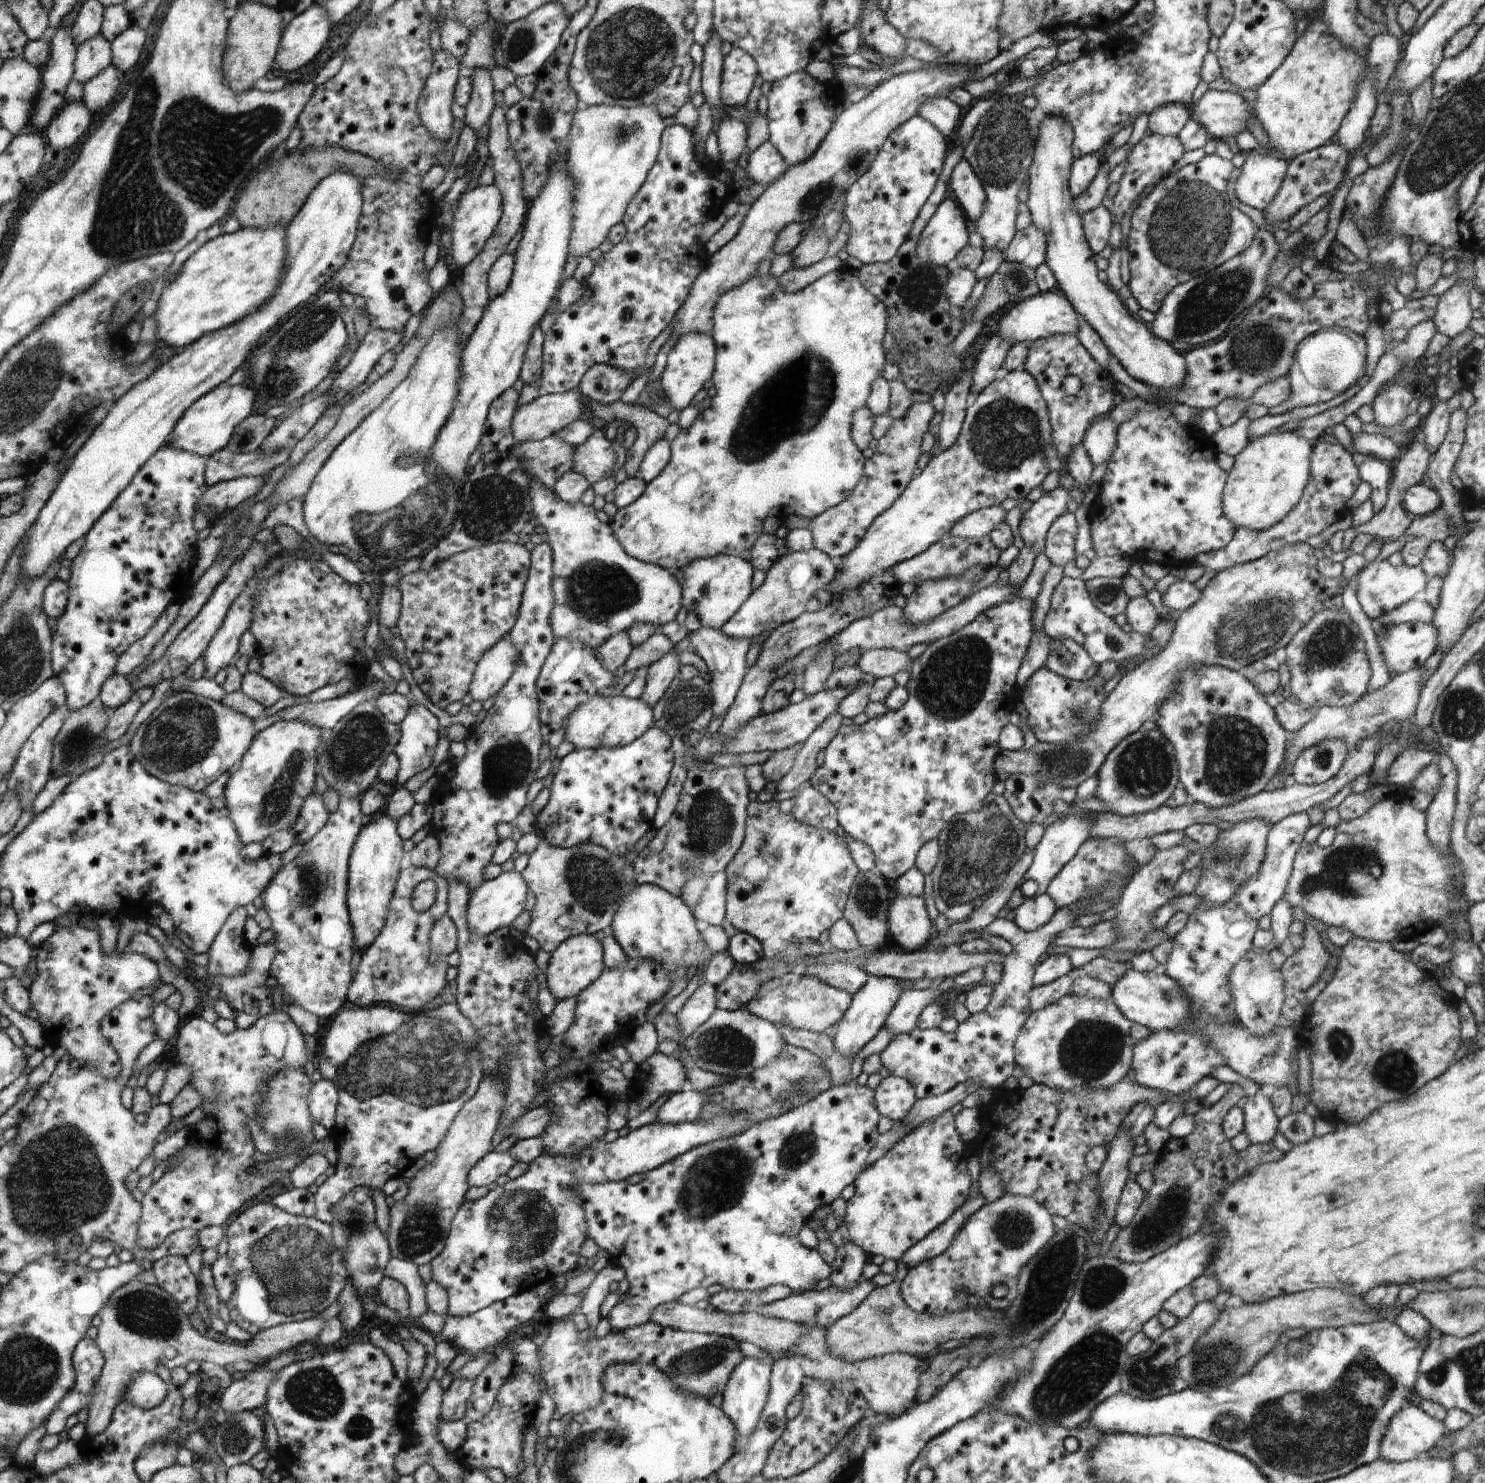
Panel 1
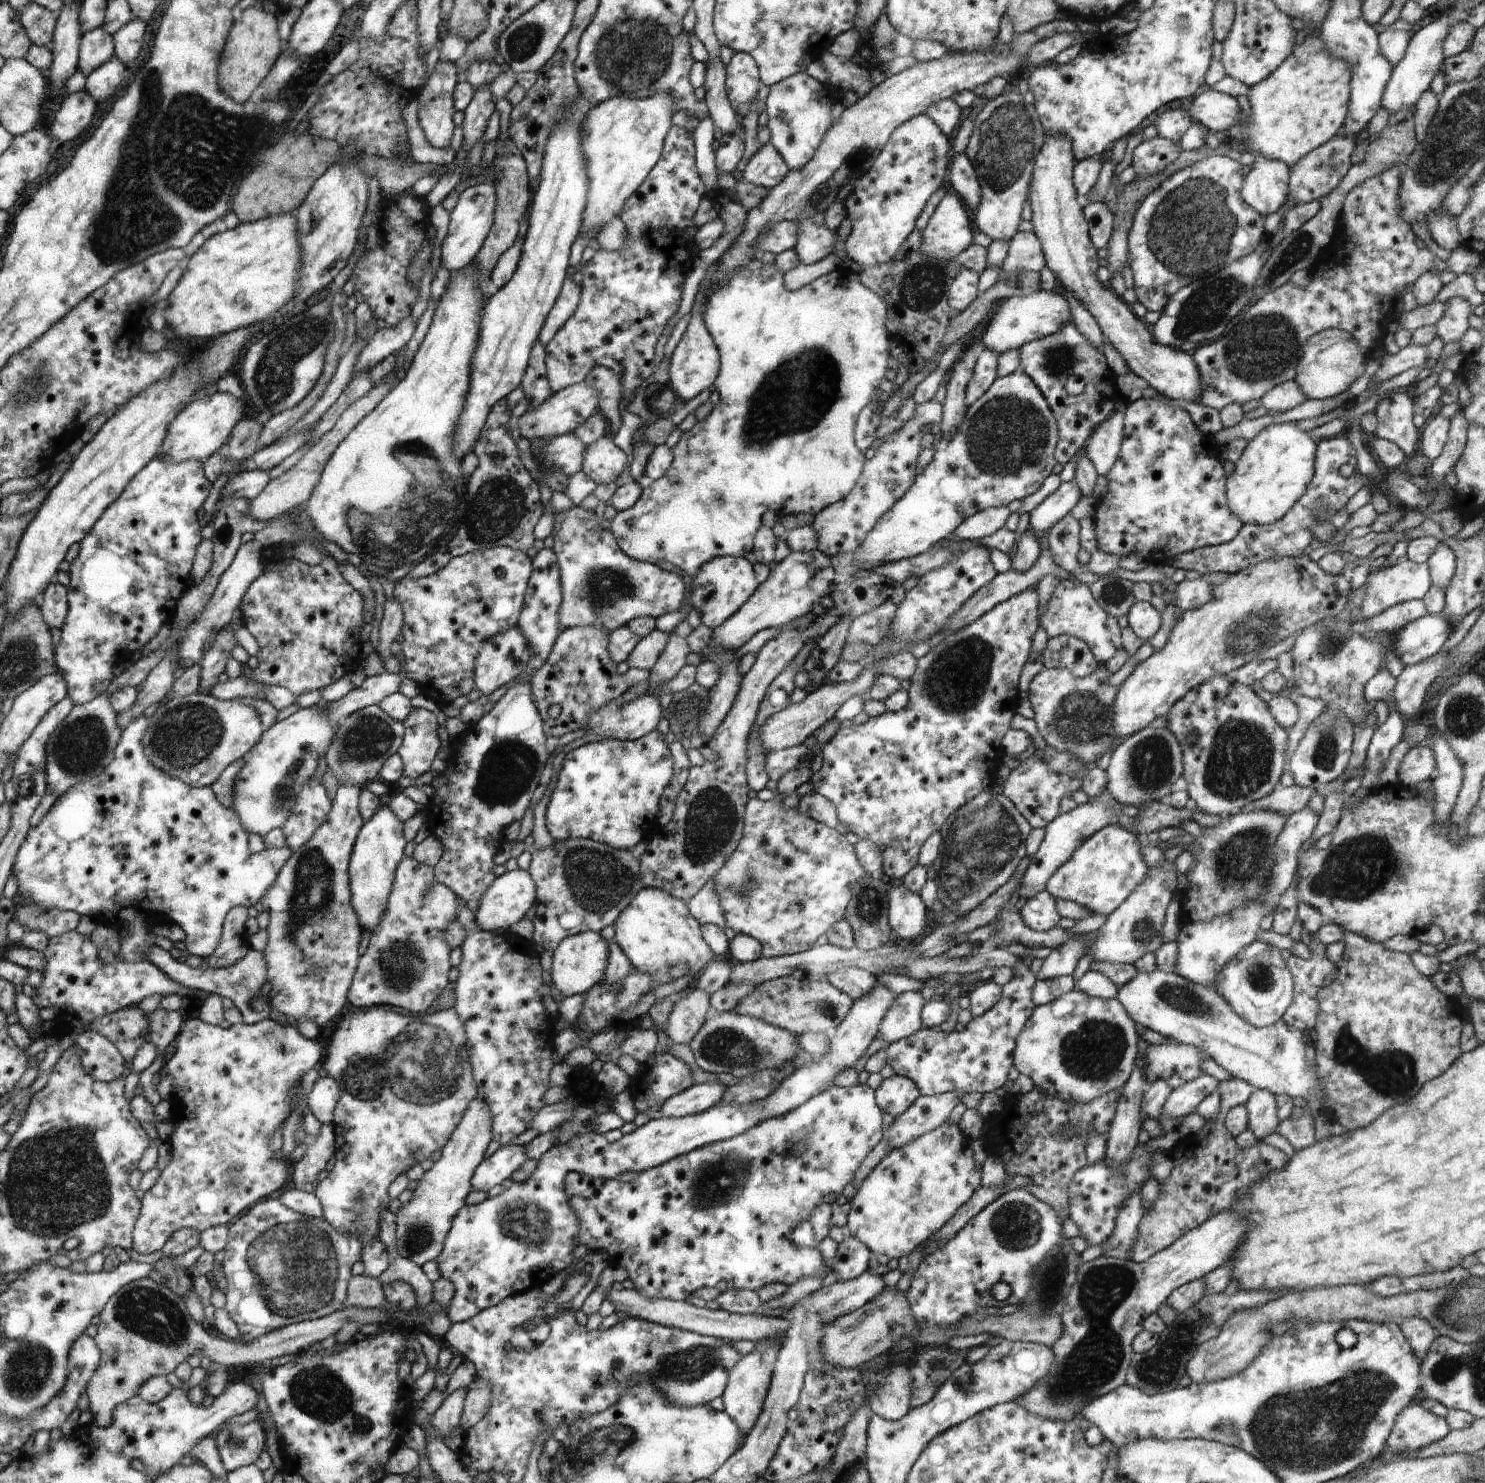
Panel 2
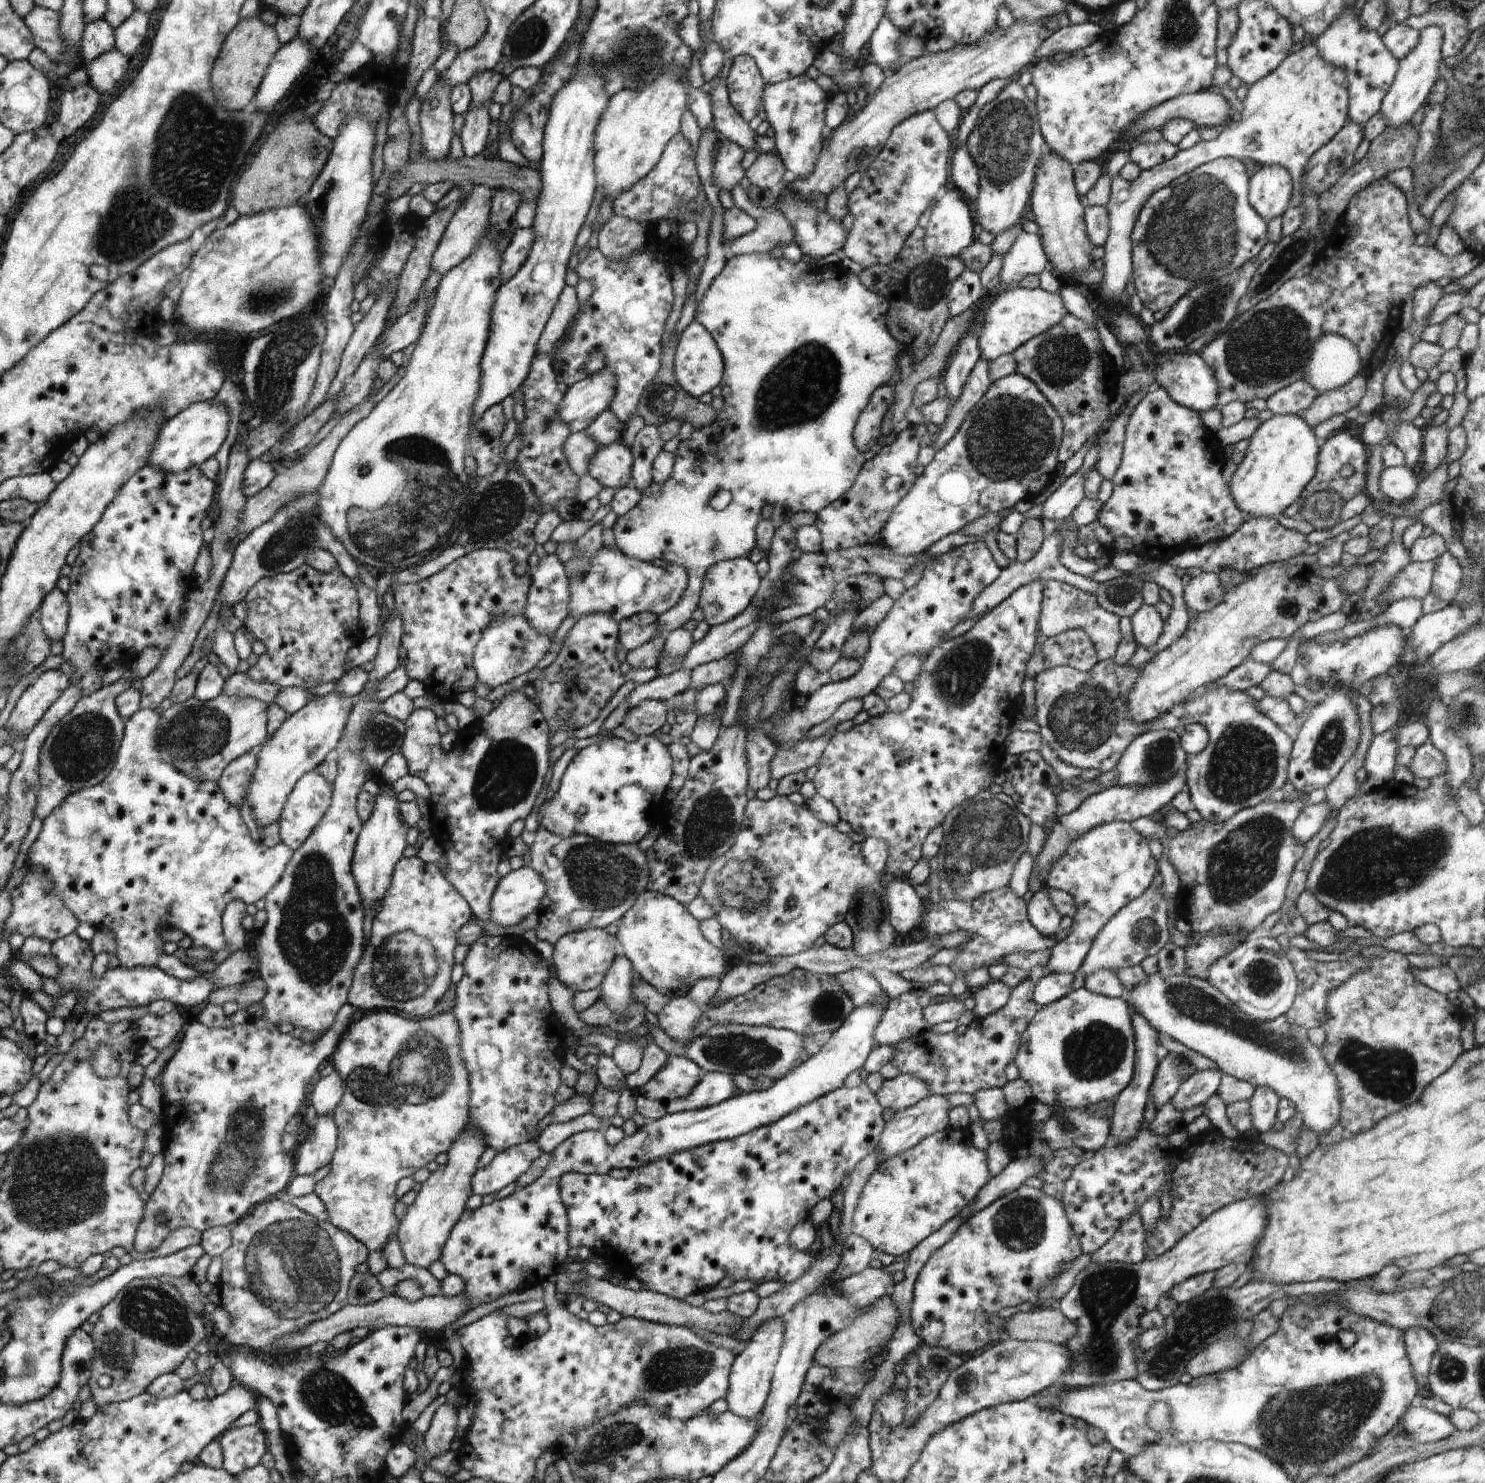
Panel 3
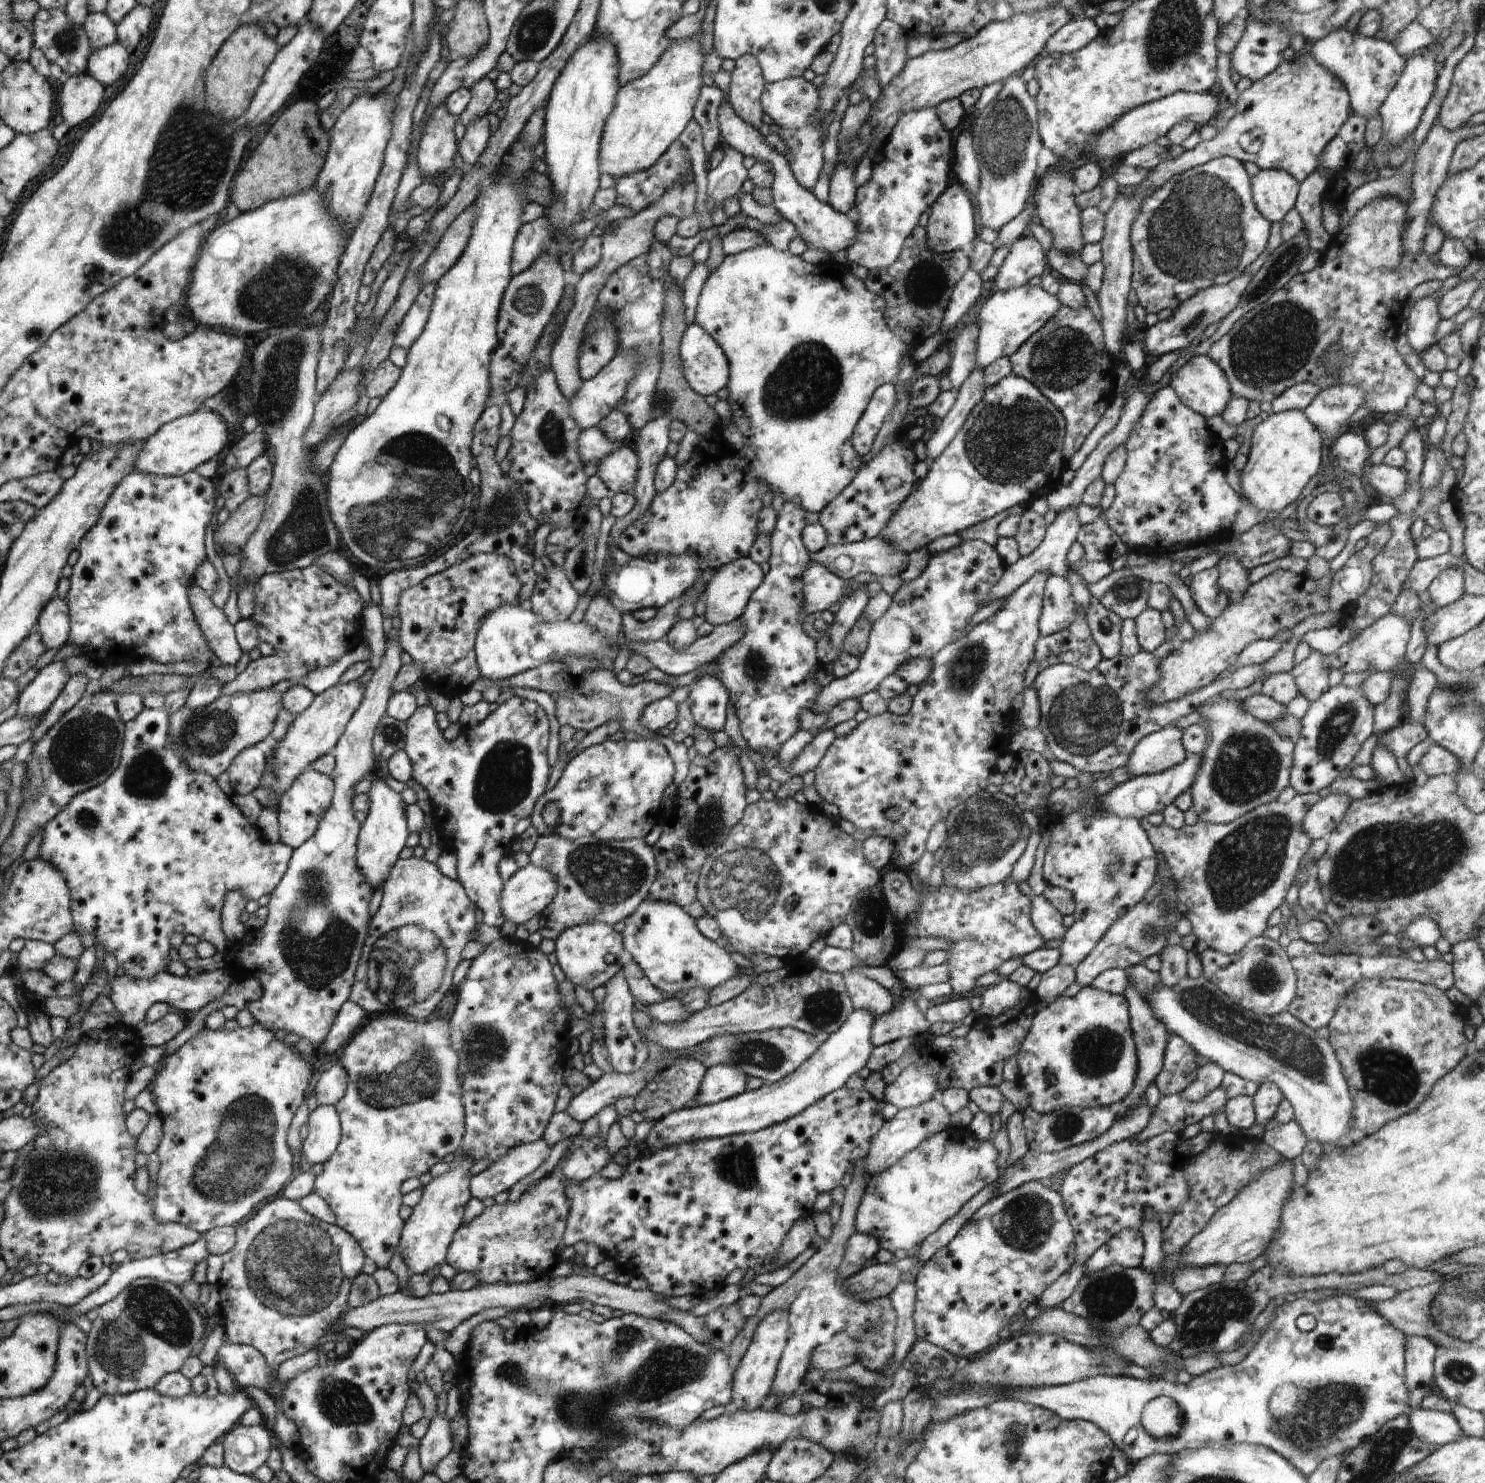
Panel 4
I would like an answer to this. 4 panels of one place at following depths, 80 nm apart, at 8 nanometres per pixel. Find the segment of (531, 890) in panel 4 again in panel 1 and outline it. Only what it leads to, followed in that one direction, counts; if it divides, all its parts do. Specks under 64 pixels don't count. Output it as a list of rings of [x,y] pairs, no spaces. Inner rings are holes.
[[[504,872],[494,879],[487,879],[480,888],[470,892],[468,900],[468,928],[476,936],[488,936],[498,928],[510,926],[518,914],[524,910],[528,882],[520,872]]]

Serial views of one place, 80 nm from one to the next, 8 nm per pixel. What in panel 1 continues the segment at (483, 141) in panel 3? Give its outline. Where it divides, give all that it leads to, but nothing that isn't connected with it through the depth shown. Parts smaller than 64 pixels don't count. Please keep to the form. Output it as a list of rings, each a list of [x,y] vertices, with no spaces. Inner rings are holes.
[[[486,68],[474,70],[470,80],[473,90],[470,102],[466,106],[464,124],[478,134],[481,128],[490,122],[492,110],[495,108],[495,100],[493,98],[495,90],[493,89],[491,72],[488,72]]]

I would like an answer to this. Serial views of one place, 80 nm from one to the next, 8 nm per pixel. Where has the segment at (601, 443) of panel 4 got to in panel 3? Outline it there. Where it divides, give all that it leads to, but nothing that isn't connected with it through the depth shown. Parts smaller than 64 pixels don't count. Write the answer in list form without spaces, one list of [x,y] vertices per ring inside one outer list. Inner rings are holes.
[[[579,431],[571,434],[571,438],[565,445],[565,453],[572,470],[580,477],[588,474],[590,460],[598,452],[598,448],[600,448],[600,444],[594,442],[586,432]]]

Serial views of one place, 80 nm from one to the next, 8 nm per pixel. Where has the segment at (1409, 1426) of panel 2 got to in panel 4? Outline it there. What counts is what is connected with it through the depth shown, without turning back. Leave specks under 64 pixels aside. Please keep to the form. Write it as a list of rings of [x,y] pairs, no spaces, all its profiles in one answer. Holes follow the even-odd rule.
[[[1420,1407],[1411,1410],[1409,1416],[1412,1433],[1426,1445],[1445,1446],[1464,1436],[1462,1428],[1452,1412]]]

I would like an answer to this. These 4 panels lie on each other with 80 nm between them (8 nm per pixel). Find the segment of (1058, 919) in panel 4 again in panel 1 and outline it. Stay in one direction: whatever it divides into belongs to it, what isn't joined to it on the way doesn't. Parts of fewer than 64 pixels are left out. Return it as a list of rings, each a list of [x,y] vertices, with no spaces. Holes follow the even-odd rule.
[[[1047,893],[1035,894],[1016,909],[1013,922],[1024,932],[1034,932],[1034,930],[1040,930],[1040,926],[1044,927],[1046,922],[1050,922],[1052,916],[1056,916],[1056,910],[1058,906]]]

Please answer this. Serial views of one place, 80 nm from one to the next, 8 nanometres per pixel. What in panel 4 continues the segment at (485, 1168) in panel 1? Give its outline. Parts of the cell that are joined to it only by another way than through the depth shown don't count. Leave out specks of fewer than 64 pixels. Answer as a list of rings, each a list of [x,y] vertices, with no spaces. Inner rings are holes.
[[[543,1139],[513,1147],[506,1156],[471,1178],[471,1197],[483,1201],[510,1191],[512,1186],[546,1162],[551,1148]]]

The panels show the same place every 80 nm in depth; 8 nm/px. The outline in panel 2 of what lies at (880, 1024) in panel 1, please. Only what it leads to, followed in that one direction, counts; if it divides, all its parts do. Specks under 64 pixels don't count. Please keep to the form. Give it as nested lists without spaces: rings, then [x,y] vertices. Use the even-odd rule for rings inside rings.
[[[877,983],[866,996],[853,1002],[844,1021],[831,1034],[828,1050],[821,1056],[813,1056],[806,1068],[782,1079],[775,1091],[763,1100],[754,1100],[748,1106],[718,1104],[700,1114],[681,1118],[658,1116],[612,1144],[595,1131],[574,1136],[566,1144],[552,1146],[538,1160],[536,1170],[525,1182],[514,1183],[482,1203],[466,1204],[452,1222],[443,1253],[435,1261],[442,1277],[452,1280],[456,1288],[447,1318],[452,1324],[467,1321],[513,1295],[541,1288],[560,1270],[570,1266],[572,1250],[578,1246],[579,1226],[578,1216],[568,1206],[564,1190],[568,1173],[617,1179],[624,1172],[638,1173],[664,1165],[672,1158],[740,1136],[760,1122],[791,1113],[812,1096],[832,1088],[836,1074],[855,1066],[876,1039],[880,1022],[895,996],[882,983]]]

